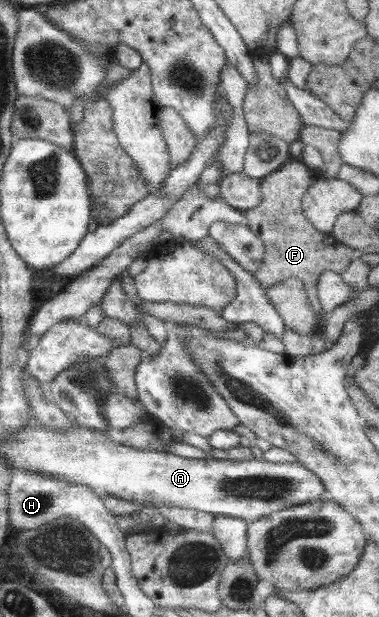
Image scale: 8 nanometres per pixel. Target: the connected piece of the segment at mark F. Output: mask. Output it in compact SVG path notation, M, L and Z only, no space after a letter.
M300 159L289 160L279 169L276 169L261 179L261 195L263 199L258 206L250 208L244 213L247 216L248 228L258 236L265 246L265 255L262 264L260 268L256 272L252 272L252 274L258 279L258 282L266 288L286 278L299 278L304 283L310 306L321 316L324 310L317 295L317 282L320 274L327 270L341 273L350 266L352 259L358 253L355 249L338 242L331 235L318 231L304 216L301 200L306 189L316 180L316 176L317 173L314 173L302 163Z

